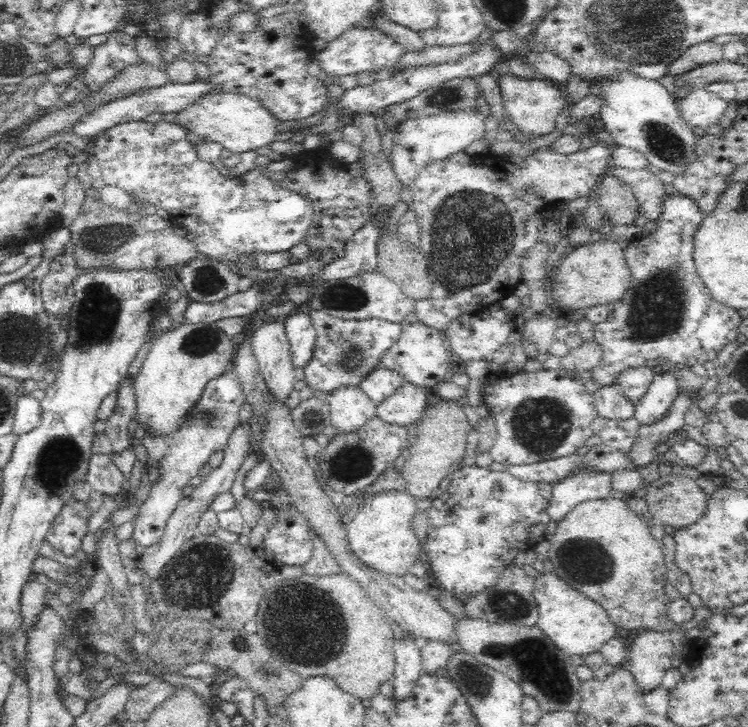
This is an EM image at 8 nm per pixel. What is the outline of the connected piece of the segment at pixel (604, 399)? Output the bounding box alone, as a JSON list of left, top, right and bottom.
[593,383,635,420]

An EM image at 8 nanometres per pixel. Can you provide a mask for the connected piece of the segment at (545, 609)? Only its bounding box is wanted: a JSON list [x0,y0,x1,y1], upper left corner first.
[533,572,623,657]

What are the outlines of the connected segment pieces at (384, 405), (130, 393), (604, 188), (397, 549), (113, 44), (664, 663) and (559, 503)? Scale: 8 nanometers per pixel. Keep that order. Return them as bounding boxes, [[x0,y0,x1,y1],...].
[[377,382,431,426],[105,379,136,453],[597,174,639,224],[347,489,423,577],[79,30,141,91],[625,630,674,691],[547,468,612,522]]

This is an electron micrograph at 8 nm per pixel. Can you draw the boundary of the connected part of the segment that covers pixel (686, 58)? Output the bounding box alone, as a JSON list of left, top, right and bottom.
[668,41,723,75]

